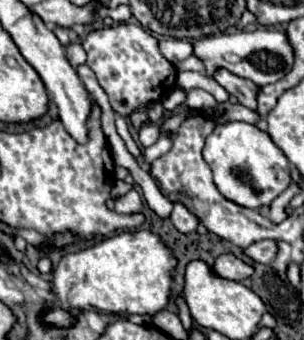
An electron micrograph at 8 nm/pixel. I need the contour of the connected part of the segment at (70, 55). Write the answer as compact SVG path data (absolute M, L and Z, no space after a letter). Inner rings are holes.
M71 43L71 45L67 45L65 53L67 53L67 59L69 59L69 63L71 63L73 67L79 67L79 65L83 65L83 63L87 61L87 55L85 55L81 43Z

